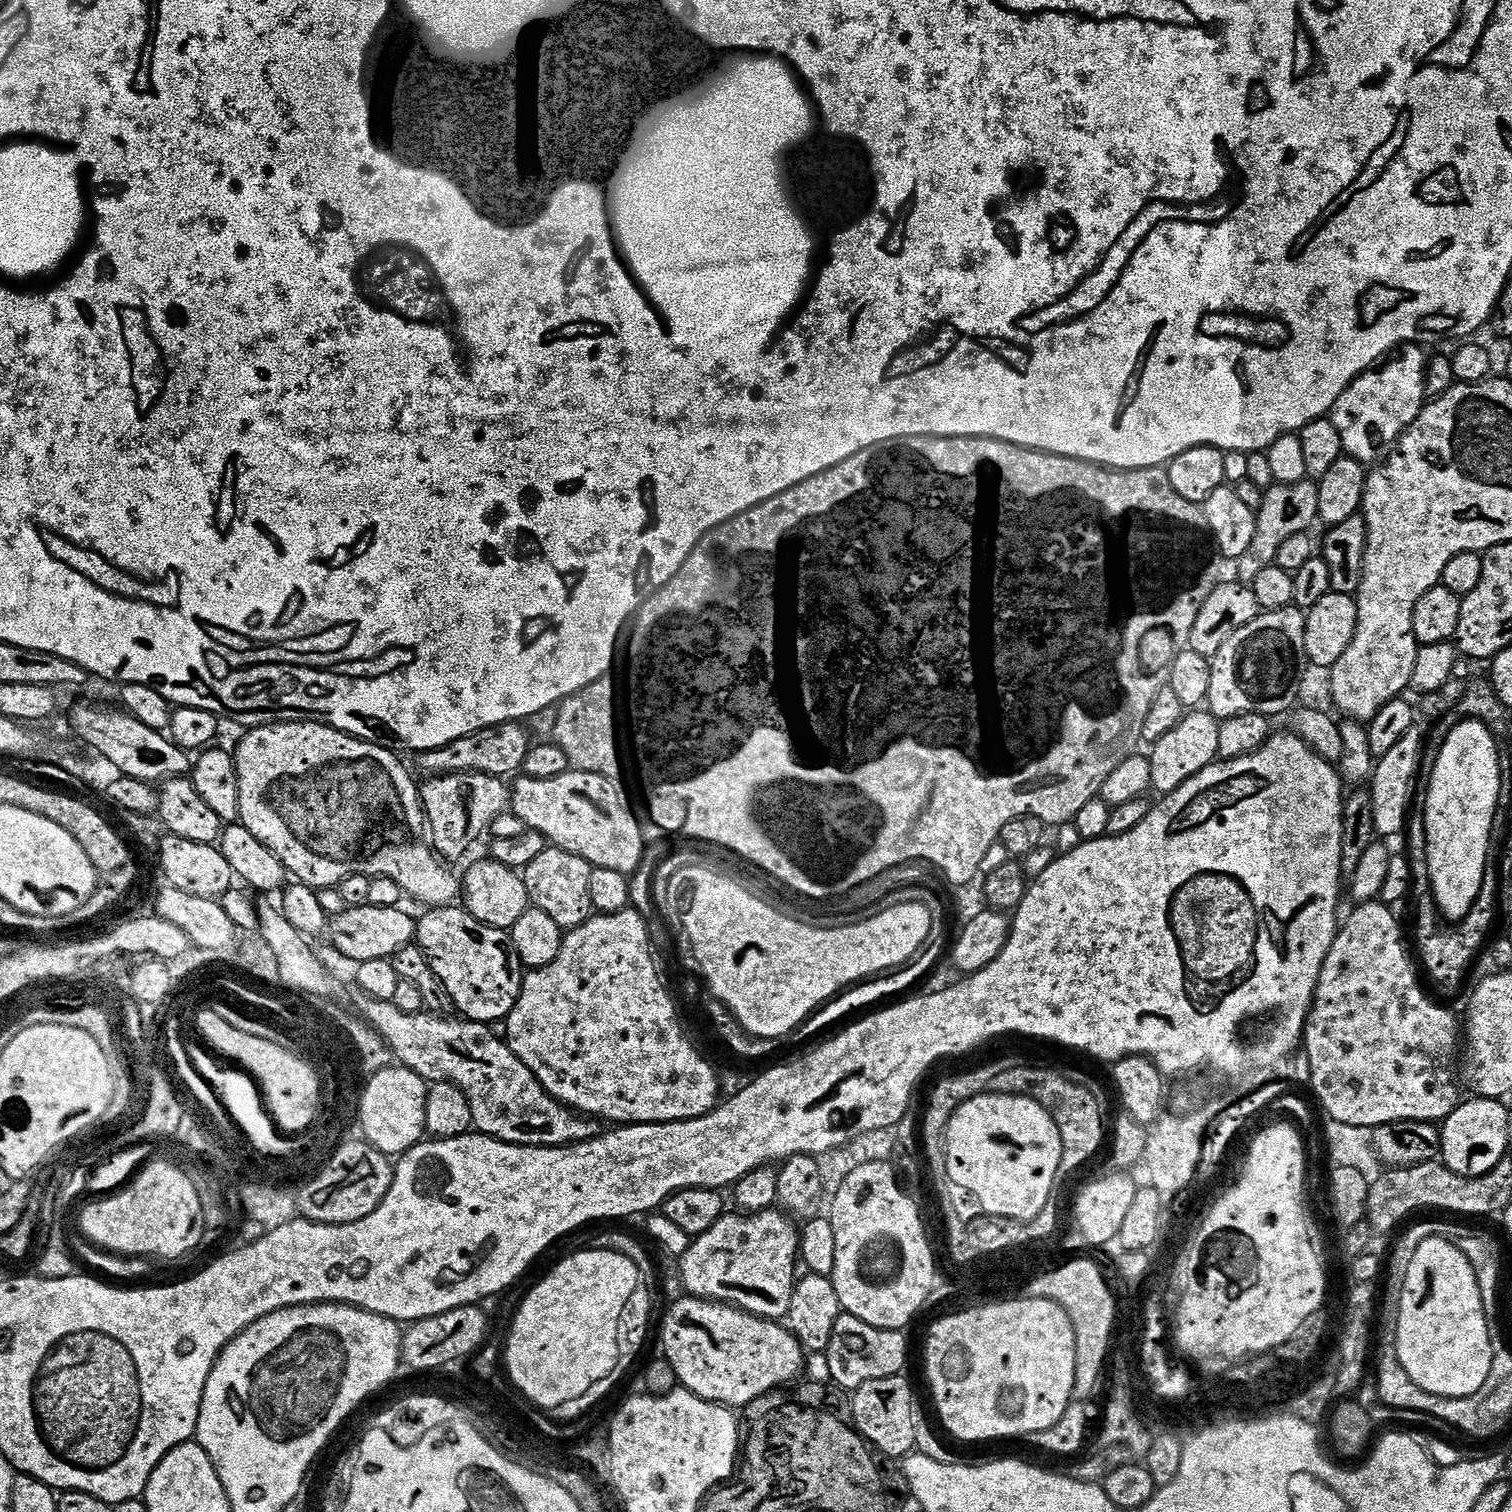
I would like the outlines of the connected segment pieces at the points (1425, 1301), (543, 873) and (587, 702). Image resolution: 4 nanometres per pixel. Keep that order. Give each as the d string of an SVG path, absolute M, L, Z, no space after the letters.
M1426 1238L1426 1242L1418 1246L1418 1254L1414 1254L1410 1270L1406 1270L1396 1335L1398 1358L1406 1374L1414 1378L1414 1386L1422 1386L1422 1390L1439 1396L1442 1400L1475 1397L1485 1382L1494 1376L1493 1336L1488 1329L1488 1321L1482 1294L1478 1290L1478 1278L1466 1254L1462 1254L1462 1250L1458 1250L1458 1246L1454 1246L1449 1240Z
M555 846L545 847L544 852L522 870L531 907L550 914L550 918L565 930L582 926L594 914L590 898L592 869L592 865L578 854L570 854Z
M612 674L603 676L581 692L567 696L559 705L558 726L551 739L563 750L575 771L598 774L616 782L622 773L622 747L620 724L616 721L620 712L620 688L614 677Z

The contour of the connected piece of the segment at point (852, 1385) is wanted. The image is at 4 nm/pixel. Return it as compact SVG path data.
M841 1314L834 1324L834 1334L826 1353L832 1375L831 1383L855 1390L878 1378L901 1375L908 1364L908 1340L904 1335L903 1331L875 1328L862 1322L862 1318Z

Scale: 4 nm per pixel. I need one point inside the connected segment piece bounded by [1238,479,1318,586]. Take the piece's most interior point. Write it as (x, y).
(1288, 509)

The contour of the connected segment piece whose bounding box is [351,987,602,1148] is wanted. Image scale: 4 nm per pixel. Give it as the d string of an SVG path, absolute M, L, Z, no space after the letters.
M353 987L351 991L352 1002L357 1008L355 1011L382 1035L392 1049L393 1057L403 1067L418 1073L423 1080L457 1084L462 1089L470 1102L472 1123L477 1133L494 1136L505 1144L525 1144L531 1148L563 1148L565 1144L581 1144L589 1137L601 1135L602 1124L599 1119L585 1118L567 1104L553 1098L528 1069L526 1062L512 1053L508 1043L491 1033L489 1025L463 1018L451 1020L451 1015L433 1014L427 1010L406 1014L398 1010L398 1006L394 1006L391 1000L370 998L370 994L358 987Z

